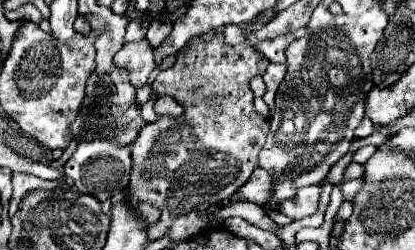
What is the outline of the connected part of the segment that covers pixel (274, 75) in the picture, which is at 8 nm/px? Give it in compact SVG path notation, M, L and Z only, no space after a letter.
M270 63L266 73L262 75L262 79L266 83L266 93L262 99L270 107L270 113L274 111L274 93L278 89L278 83L284 79L284 75L286 75L286 63Z

